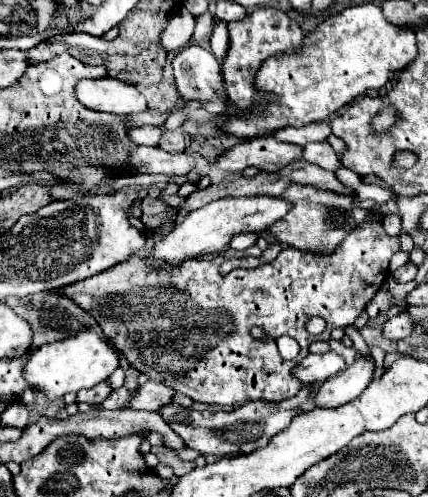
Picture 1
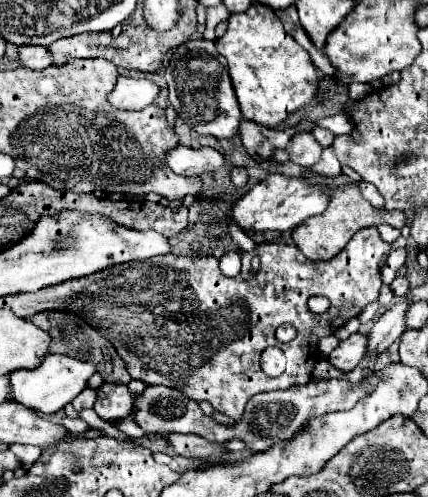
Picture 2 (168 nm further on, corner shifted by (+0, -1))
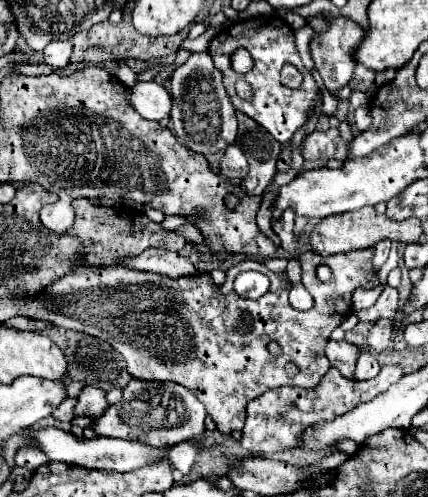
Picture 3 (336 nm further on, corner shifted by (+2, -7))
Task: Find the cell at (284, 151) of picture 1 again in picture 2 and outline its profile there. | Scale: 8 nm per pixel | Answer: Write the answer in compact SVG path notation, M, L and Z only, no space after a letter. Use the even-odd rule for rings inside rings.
M305 132L305 134L295 134L295 138L291 138L287 152L291 156L291 162L309 168L315 162L319 162L323 146L315 140L311 132Z

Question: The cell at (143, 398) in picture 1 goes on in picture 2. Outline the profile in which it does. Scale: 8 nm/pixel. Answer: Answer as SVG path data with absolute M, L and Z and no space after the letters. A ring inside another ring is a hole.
M103 382L97 388L97 400L93 404L93 410L103 420L113 422L131 414L131 398L135 398L135 394L131 394L125 384Z

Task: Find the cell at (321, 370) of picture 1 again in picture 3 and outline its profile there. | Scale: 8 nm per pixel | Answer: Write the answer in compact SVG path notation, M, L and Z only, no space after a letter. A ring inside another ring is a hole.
M377 320L375 326L369 330L367 342L361 352L383 352L389 348L389 338L393 332L393 320Z

